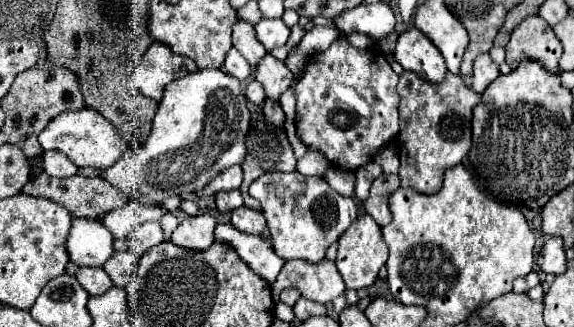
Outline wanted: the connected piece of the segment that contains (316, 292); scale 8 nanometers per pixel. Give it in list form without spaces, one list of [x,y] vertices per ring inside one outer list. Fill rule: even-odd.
[[[322,259],[318,263],[286,261],[276,283],[272,285],[272,293],[278,295],[286,287],[294,287],[306,299],[324,305],[346,289],[342,275],[336,269],[336,263],[330,259]]]

